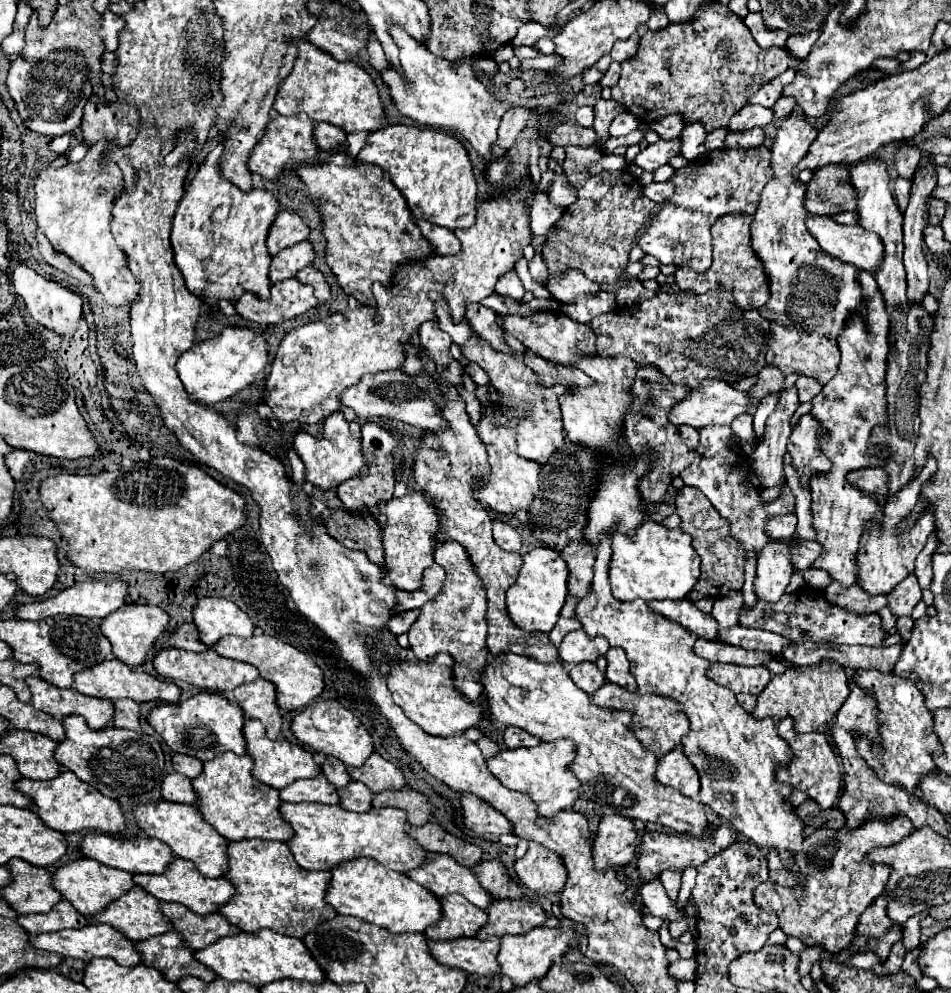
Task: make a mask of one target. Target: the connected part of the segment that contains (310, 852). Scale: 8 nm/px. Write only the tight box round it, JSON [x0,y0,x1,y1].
[280,803,426,871]

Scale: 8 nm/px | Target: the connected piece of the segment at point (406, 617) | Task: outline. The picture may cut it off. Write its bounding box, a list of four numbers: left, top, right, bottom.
[386,611,420,635]

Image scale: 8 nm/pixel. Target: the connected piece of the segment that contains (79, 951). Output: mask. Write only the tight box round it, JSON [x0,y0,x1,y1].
[30,925,140,967]

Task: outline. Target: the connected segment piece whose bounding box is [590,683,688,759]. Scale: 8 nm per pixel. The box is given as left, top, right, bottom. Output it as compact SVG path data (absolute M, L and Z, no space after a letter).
M604 683L594 695L590 695L592 703L604 707L604 709L618 709L618 711L630 711L632 723L628 729L634 733L634 737L654 753L658 759L670 753L680 745L680 737L688 733L688 719L684 719L684 713L680 713L680 705L676 701L668 701L668 697L656 697L656 695L640 695L640 693L628 693L626 689L620 689L618 685Z

